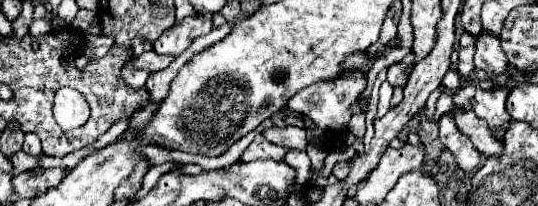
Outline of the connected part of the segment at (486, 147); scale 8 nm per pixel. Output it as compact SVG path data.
M469 110L469 112L457 112L457 116L453 116L453 120L455 120L459 132L469 136L473 146L481 154L485 154L485 156L499 156L503 152L503 142L493 138L491 128L487 126L487 122L477 118L473 114L473 110Z

